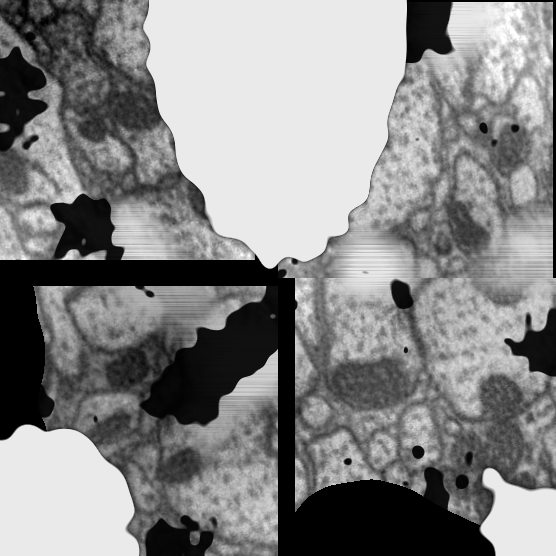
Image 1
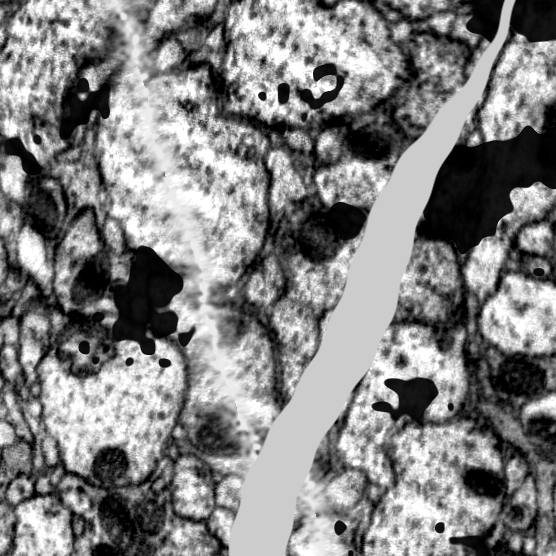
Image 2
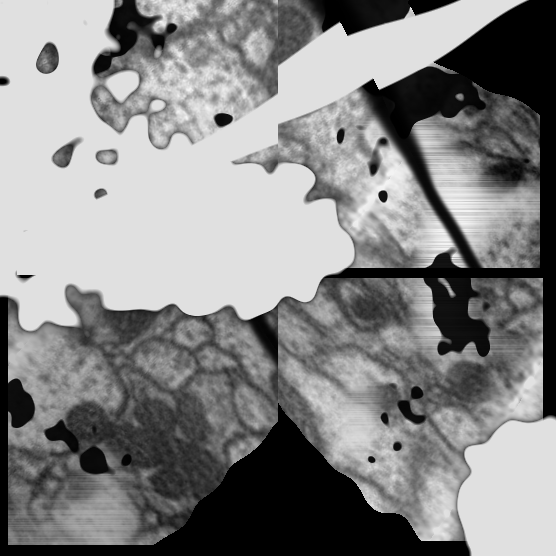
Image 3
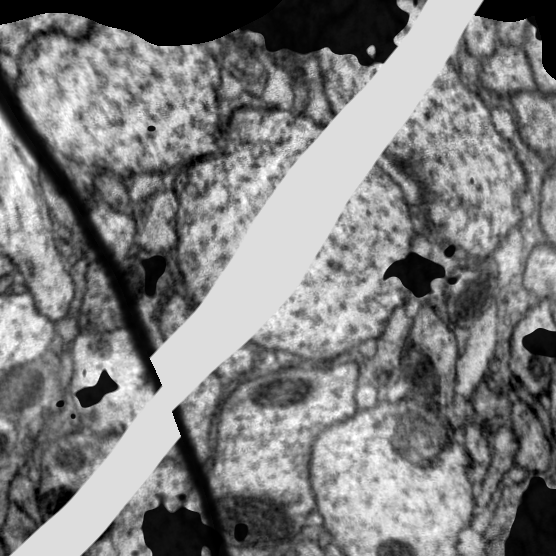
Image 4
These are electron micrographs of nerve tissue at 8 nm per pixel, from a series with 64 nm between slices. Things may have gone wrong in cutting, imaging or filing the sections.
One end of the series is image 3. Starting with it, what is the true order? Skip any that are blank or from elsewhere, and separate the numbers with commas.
3, 1, 2, 4

